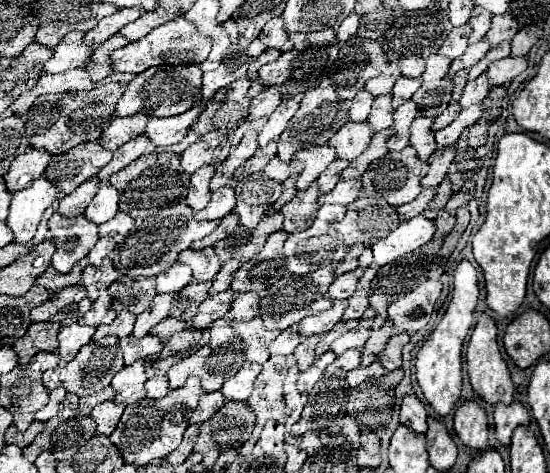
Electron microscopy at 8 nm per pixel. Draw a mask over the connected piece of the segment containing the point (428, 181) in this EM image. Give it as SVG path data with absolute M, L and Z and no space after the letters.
M446 146L430 156L430 172L422 178L422 188L436 188L448 174L448 168L456 156L456 146Z

